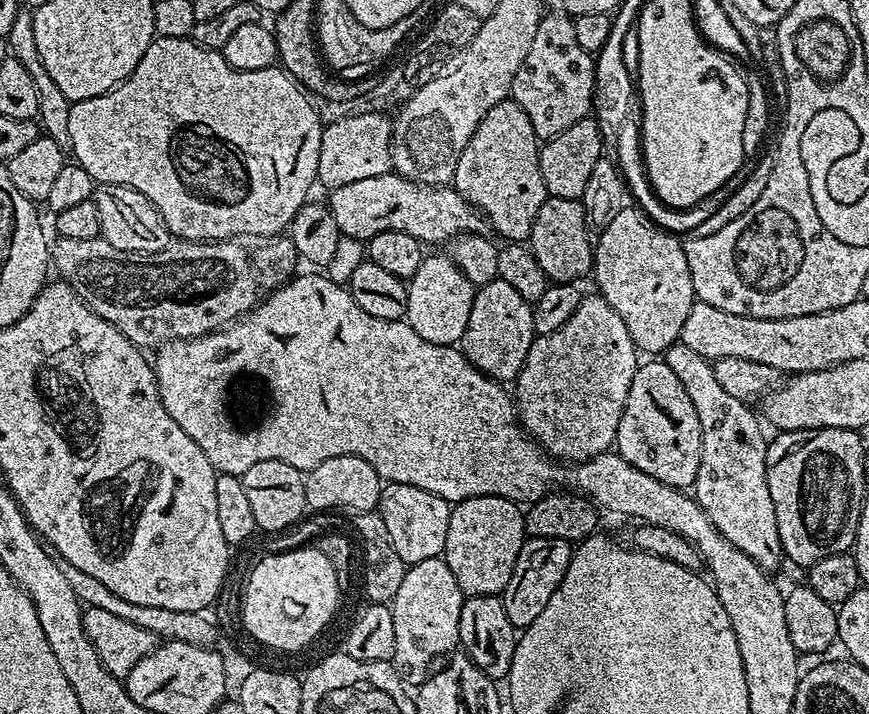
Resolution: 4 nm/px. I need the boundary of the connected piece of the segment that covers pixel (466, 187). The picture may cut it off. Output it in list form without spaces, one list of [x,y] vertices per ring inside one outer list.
[[[503,100],[489,110],[482,122],[478,122],[478,130],[474,130],[470,142],[466,142],[466,150],[462,150],[462,158],[458,158],[458,170],[452,184],[456,192],[484,217],[490,228],[504,236],[500,238],[508,242],[524,242],[531,237],[534,218],[538,218],[538,210],[542,210],[549,194],[542,182],[540,149],[534,126],[530,126],[526,110],[522,110],[522,106],[518,106],[515,100]]]

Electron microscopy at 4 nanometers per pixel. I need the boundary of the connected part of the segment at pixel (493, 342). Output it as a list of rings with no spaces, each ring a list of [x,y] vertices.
[[[497,278],[477,287],[474,306],[470,306],[470,322],[466,322],[466,334],[458,348],[471,367],[492,377],[493,381],[512,382],[522,370],[535,336],[532,305]]]

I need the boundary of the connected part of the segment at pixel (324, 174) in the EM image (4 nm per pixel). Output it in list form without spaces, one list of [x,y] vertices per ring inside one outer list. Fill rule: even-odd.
[[[375,112],[374,114],[354,114],[354,118],[342,118],[342,122],[334,122],[324,128],[322,134],[322,146],[318,154],[318,170],[316,175],[319,183],[325,184],[325,189],[331,190],[338,186],[346,186],[346,182],[358,182],[358,178],[374,178],[374,174],[382,174],[392,168],[392,120],[385,113]]]

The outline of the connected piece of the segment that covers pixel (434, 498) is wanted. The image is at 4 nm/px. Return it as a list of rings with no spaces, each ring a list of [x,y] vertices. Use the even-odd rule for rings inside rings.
[[[388,482],[381,487],[378,511],[382,522],[386,522],[390,542],[394,542],[394,550],[404,564],[411,566],[418,562],[426,562],[426,558],[443,557],[446,530],[450,530],[450,514],[452,513],[452,505],[443,496],[430,494],[430,490],[422,490],[418,486],[406,486],[403,482]]]

